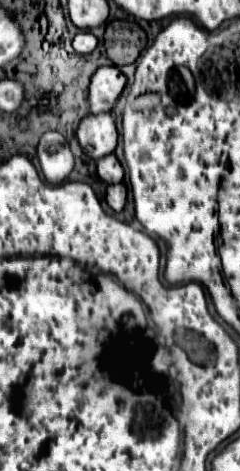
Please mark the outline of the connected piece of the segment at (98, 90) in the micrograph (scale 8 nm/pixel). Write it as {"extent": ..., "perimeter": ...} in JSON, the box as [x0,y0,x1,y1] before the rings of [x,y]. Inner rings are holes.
{"extent":[88,67,126,115],"perimeter":[[[100,67],[92,75],[90,95],[88,95],[92,115],[112,111],[124,87],[126,87],[126,77],[120,73],[118,67]]]}

